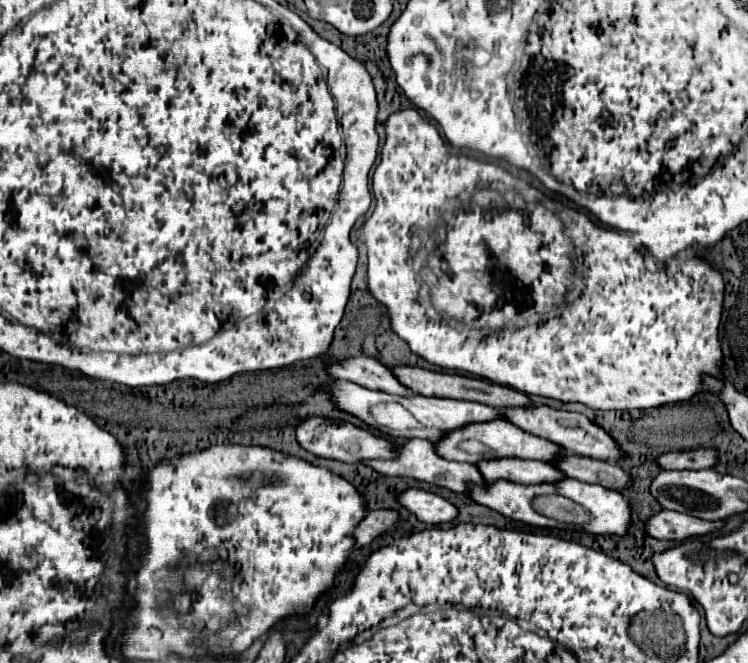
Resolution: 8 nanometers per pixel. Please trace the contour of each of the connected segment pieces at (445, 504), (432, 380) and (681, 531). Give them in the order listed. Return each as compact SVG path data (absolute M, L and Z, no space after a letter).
M408 488L400 492L396 502L416 514L416 518L424 524L446 524L458 514L448 500L420 488Z
M396 366L396 368L390 368L390 370L396 376L396 380L402 386L406 386L408 390L412 390L414 394L438 396L438 398L456 398L456 400L472 400L472 402L488 404L492 408L530 406L526 394L514 392L512 388L506 388L506 386L500 386L500 384L492 384L492 382L486 382L486 380L478 380L478 378L470 378L470 376L462 376L462 374L432 372L432 370L424 370L424 368L418 368L418 366Z
M660 510L644 522L644 530L652 538L658 538L658 540L684 542L688 538L696 538L696 536L704 536L714 530L720 530L722 524L724 522L708 522L708 520L700 520L696 516L690 516L690 514Z

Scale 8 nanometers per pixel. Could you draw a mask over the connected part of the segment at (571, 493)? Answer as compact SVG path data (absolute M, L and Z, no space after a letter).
M566 478L554 484L556 494L566 496L580 506L584 506L592 520L588 522L588 530L592 534L626 534L630 526L630 506L616 490L608 490L602 486L584 484L574 478Z

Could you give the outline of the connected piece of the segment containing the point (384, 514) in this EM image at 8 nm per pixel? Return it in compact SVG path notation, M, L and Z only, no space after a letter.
M374 510L374 512L368 512L362 518L362 522L356 526L356 530L352 532L354 548L362 548L362 546L370 544L376 536L386 532L398 518L400 516L394 510Z

